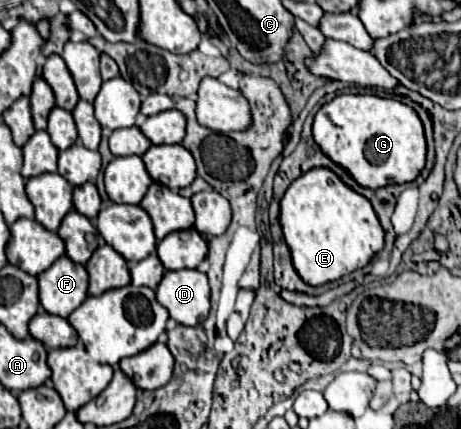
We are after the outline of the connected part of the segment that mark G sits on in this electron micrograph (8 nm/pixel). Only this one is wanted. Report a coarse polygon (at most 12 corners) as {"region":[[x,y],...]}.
{"region":[[341,94],[315,114],[323,154],[363,188],[425,168],[423,124],[393,98]]}

